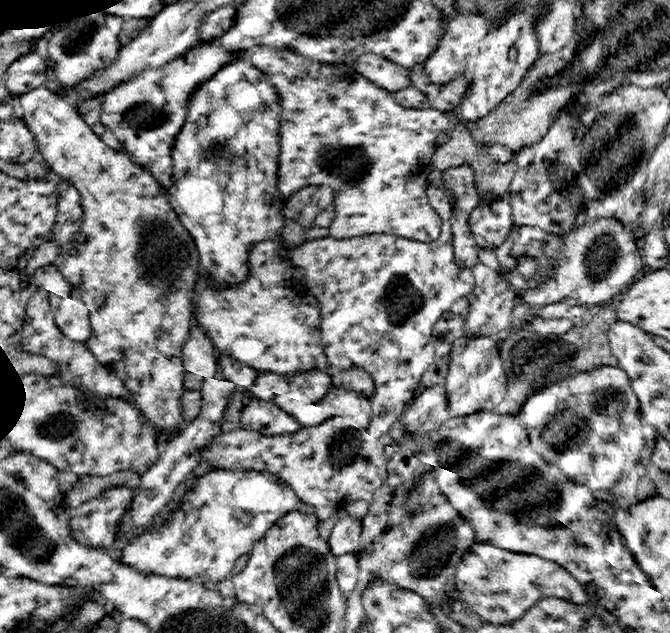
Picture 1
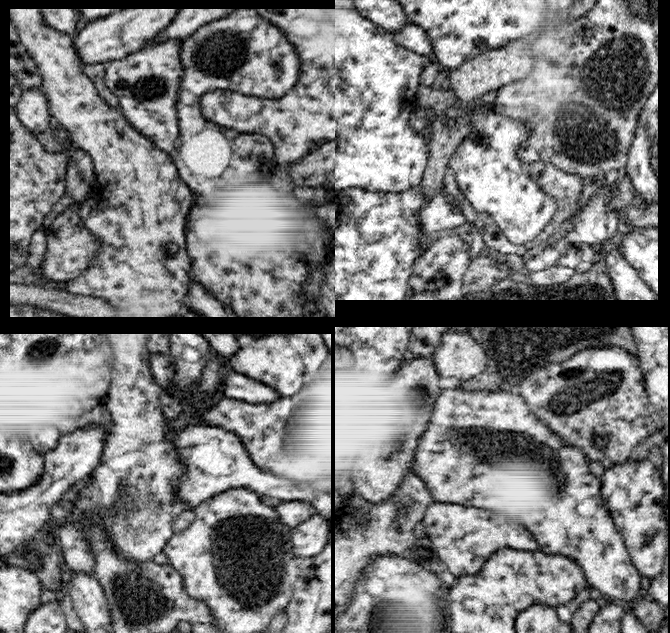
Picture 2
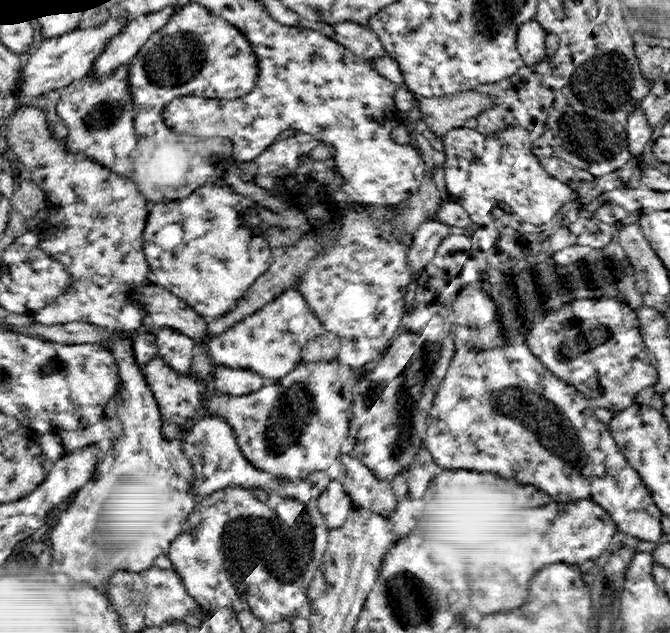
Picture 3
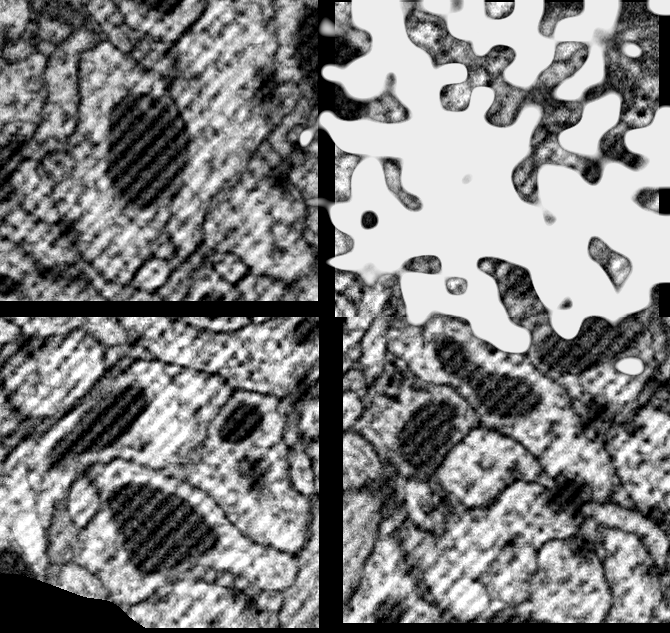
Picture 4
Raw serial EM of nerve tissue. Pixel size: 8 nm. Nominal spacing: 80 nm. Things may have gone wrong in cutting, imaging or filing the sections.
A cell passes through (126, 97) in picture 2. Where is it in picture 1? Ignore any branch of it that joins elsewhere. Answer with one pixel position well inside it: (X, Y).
(144, 114)

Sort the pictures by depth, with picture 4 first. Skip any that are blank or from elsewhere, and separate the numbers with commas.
4, 1, 2, 3

